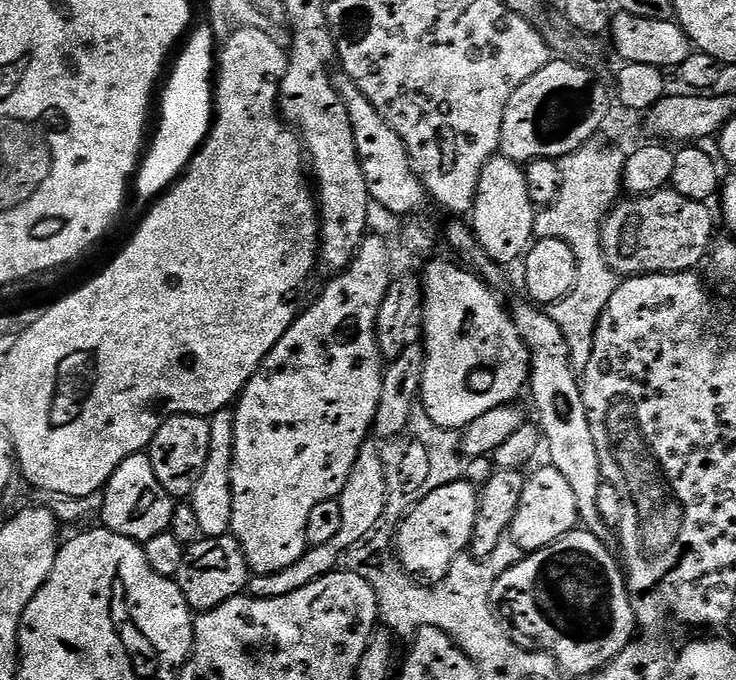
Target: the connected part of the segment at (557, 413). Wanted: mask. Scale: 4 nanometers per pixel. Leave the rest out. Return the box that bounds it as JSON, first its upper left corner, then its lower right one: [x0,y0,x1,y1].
[510,302,614,541]

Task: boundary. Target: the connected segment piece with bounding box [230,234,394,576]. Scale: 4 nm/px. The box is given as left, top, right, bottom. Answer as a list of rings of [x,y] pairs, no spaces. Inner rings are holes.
[[[375,234],[365,236],[352,263],[329,280],[316,304],[297,315],[234,404],[231,535],[240,543],[249,569],[257,576],[286,570],[308,551],[306,522],[318,502],[337,499],[346,486],[346,478],[350,478],[350,470],[373,431],[382,398],[386,364],[376,338],[376,323],[388,287],[394,283],[387,242]]]

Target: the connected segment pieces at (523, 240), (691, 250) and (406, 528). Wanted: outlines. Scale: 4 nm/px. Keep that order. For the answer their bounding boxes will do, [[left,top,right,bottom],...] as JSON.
[[470,154,537,266],[601,190,713,278],[394,478,480,582]]

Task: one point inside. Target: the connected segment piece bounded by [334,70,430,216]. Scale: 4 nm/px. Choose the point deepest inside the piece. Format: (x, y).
(392, 183)

